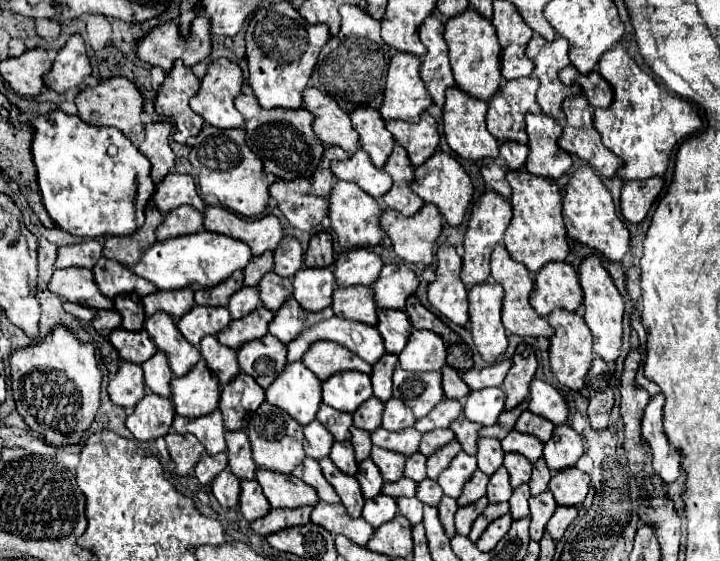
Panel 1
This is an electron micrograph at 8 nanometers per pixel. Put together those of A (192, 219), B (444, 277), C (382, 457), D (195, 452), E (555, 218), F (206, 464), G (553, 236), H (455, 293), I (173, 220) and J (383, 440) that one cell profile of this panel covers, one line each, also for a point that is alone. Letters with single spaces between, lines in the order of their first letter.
A I
B H
C
D
E G
F
J

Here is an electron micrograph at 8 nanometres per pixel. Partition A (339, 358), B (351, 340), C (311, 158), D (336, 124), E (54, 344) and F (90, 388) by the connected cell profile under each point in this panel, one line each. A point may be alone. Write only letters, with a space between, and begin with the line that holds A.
A
B
C
D
E F

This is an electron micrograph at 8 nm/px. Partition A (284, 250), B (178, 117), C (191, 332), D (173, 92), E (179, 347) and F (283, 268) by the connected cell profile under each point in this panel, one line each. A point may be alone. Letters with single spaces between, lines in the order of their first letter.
A F
B D
C
E

